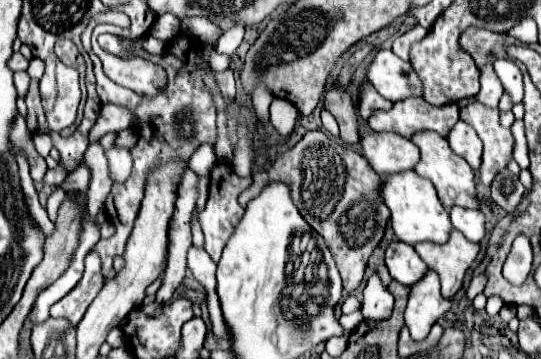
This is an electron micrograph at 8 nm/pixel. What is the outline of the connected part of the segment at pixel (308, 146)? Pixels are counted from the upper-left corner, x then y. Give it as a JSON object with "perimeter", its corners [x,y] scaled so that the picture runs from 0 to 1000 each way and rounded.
{"perimeter":[[[595,362],[569,368],[543,412],[525,423],[495,474],[473,479],[466,524],[444,540],[451,574],[495,501],[532,501],[540,513],[540,557],[562,613],[603,669],[625,758],[636,780],[636,808],[647,819],[665,797],[677,752],[677,730],[688,696],[702,680],[717,618],[717,579],[702,568],[695,524],[706,490],[680,468],[680,451],[654,418],[617,396]]]}

